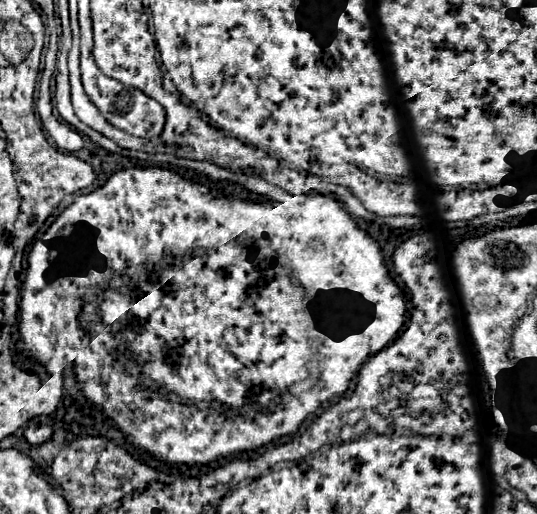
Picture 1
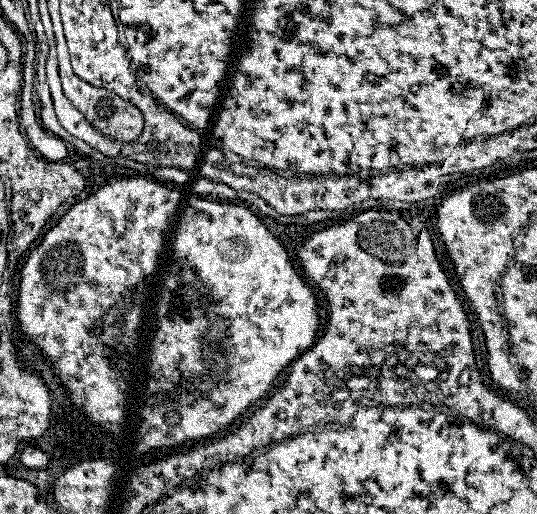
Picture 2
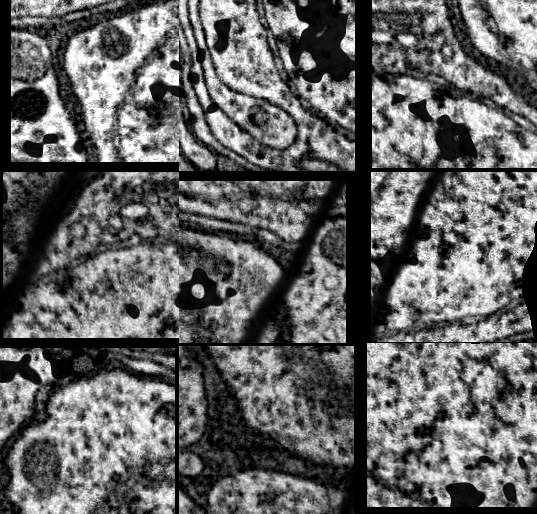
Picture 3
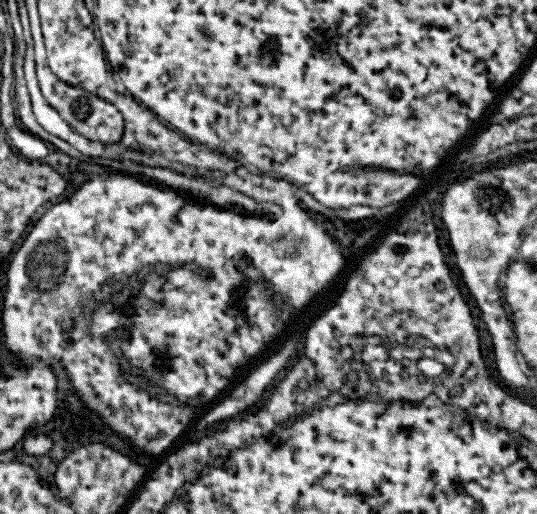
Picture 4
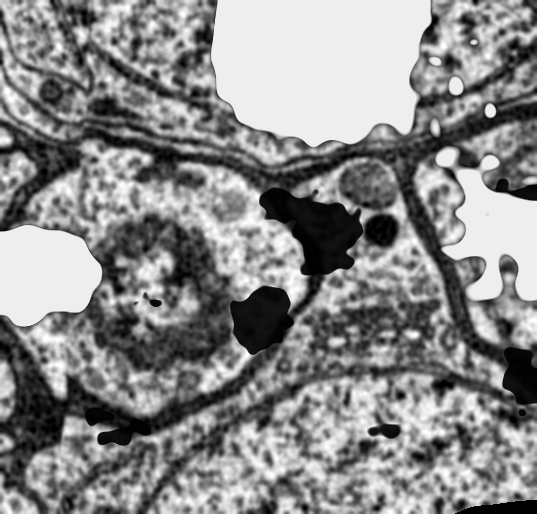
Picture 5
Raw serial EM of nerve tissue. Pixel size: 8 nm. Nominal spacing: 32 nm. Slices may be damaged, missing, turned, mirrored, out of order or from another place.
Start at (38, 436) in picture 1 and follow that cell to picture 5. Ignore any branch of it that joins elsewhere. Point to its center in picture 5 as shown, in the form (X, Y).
(1, 441)

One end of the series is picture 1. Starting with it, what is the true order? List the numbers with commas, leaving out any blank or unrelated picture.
1, 4, 2, 5, 3

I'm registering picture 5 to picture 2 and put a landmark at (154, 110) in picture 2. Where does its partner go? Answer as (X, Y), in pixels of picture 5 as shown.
(100, 66)

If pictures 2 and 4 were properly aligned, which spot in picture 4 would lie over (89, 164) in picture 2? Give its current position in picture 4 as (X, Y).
(70, 163)

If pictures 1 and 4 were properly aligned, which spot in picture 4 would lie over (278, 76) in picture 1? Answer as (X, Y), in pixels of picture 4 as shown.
(221, 74)

